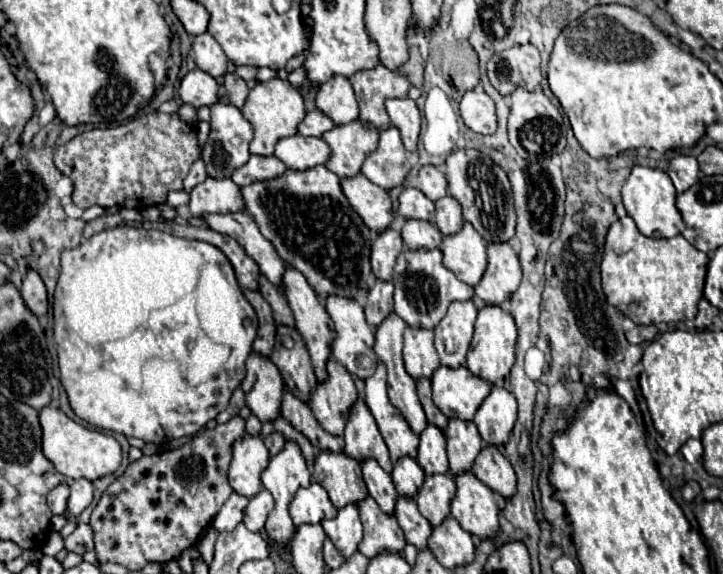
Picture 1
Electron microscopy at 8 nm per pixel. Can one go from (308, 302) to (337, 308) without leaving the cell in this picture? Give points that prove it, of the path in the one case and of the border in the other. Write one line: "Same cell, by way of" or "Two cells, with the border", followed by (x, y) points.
Two cells, with the border (324, 302), (326, 310), (328, 311), (328, 314), (330, 315), (333, 325), (336, 329), (336, 338), (334, 338), (334, 343), (332, 344), (331, 359)

